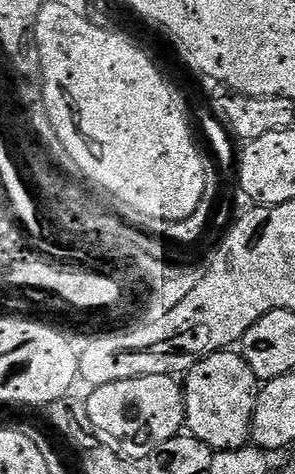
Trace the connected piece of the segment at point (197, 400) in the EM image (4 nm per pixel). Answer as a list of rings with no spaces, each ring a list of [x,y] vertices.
[[[240,351],[212,352],[197,361],[183,380],[185,390],[185,428],[188,435],[202,440],[217,452],[234,452],[250,443],[251,422],[259,391],[256,374],[247,366]]]

